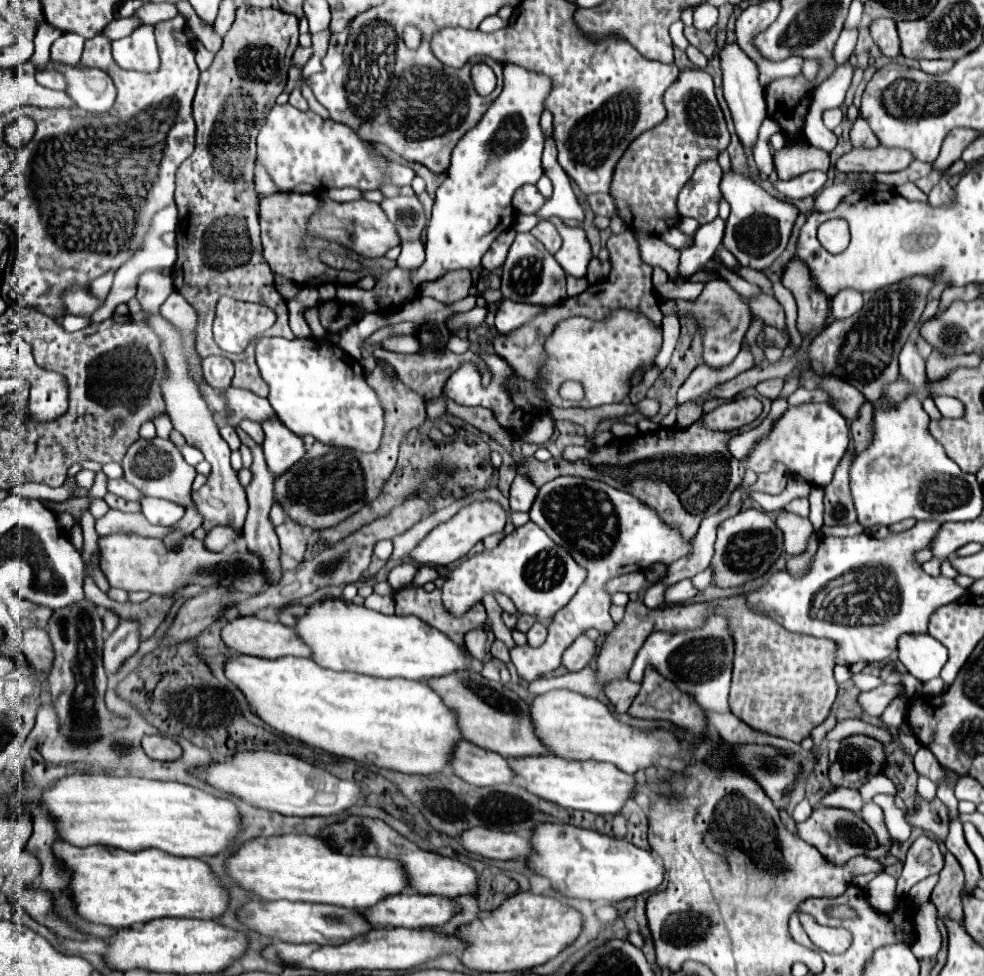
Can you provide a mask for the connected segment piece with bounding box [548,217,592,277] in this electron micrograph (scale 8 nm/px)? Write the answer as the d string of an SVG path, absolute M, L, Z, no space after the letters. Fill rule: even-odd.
M548 217L550 223L556 225L558 233L562 235L562 249L554 255L556 261L568 275L584 277L588 271L588 263L592 259L592 249L586 239L584 227L570 227L560 217Z

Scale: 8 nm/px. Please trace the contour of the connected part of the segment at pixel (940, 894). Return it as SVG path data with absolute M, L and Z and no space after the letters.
M947 852L944 856L944 867L940 871L940 883L932 891L932 903L938 909L940 921L954 919L962 923L962 883L964 871L954 855Z

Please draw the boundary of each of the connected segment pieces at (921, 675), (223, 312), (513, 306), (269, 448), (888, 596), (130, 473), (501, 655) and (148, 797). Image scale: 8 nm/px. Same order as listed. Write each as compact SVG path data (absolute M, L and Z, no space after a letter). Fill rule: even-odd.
M904 635L898 641L898 659L922 683L940 675L948 651L930 635Z
M222 297L216 303L214 339L226 353L242 353L252 339L276 323L276 313L260 303Z
M502 299L496 311L496 329L498 333L510 333L516 327L528 323L532 315L538 311L536 305L526 305L526 303L516 303Z
M266 421L262 427L266 433L262 449L270 471L274 475L286 473L296 461L300 461L300 455L306 453L304 441L278 421Z
M920 521L912 529L906 529L902 533L890 533L886 539L876 539L866 533L856 537L822 537L816 555L812 557L808 569L804 575L794 577L788 569L774 571L768 581L754 591L742 593L746 599L746 607L754 609L760 615L772 617L778 625L792 633L806 633L814 637L828 637L834 639L842 649L838 649L836 663L840 665L854 665L858 661L884 661L886 657L896 651L896 641L902 633L928 633L928 619L932 611L936 611L940 605L946 605L950 601L956 601L960 595L966 593L966 589L958 587L954 579L946 577L930 577L926 575L920 565L914 561L914 553L918 549L930 547L932 537L936 535L940 523L936 521ZM858 569L878 569L882 571L882 581L840 581L842 575Z
M154 437L152 441L138 439L128 449L128 453L124 455L122 467L124 467L124 479L130 481L132 485L136 485L144 495L170 499L170 501L176 501L176 503L184 505L186 509L190 509L190 516L187 516L187 522L178 522L174 526L173 532L163 539L168 547L176 547L176 543L184 535L190 535L202 525L200 511L196 509L196 505L192 505L192 497L190 497L190 487L192 487L192 481L196 477L196 469L184 461L180 449L170 439L160 439L160 437Z
M494 641L494 645L492 645L492 657L496 657L496 659L500 659L500 661L504 661L504 663L508 663L510 661L510 649L502 643L502 641Z
M72 775L62 777L42 793L42 807L54 821L58 839L72 845L112 845L120 849L156 847L180 857L212 857L226 849L226 845L240 833L240 815L232 801L216 799L210 793L182 785L150 781L140 777L112 777L112 775Z

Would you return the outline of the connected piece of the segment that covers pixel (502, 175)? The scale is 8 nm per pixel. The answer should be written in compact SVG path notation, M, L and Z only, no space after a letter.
M506 65L504 71L516 71L516 83L504 81L502 93L452 151L452 163L448 169L450 175L446 173L446 181L436 193L432 217L426 227L424 265L414 273L394 267L386 275L378 275L376 289L370 293L356 285L338 285L338 301L362 303L366 313L394 309L412 301L422 281L438 279L452 269L478 267L492 241L512 227L514 191L526 183L536 183L544 173L540 163L544 149L540 115L552 89L552 79L518 65Z

